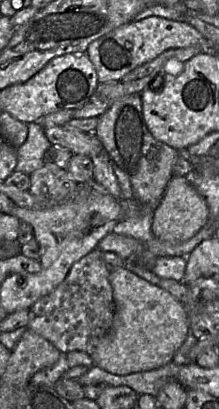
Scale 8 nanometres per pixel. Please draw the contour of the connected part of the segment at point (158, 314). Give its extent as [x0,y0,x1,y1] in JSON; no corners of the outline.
[90,267,189,375]

